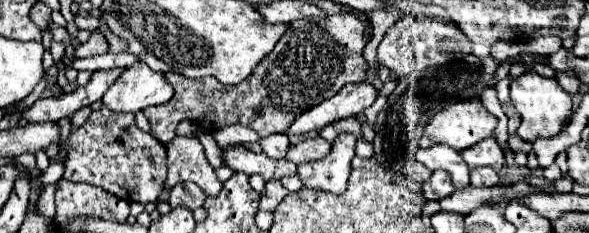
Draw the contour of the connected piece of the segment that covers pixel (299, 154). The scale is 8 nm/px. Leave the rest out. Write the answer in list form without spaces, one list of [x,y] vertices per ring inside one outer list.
[[[306,137],[300,143],[290,145],[286,159],[300,165],[300,163],[306,163],[306,161],[322,159],[324,155],[328,155],[328,151],[330,151],[330,143],[324,141],[322,137]]]

